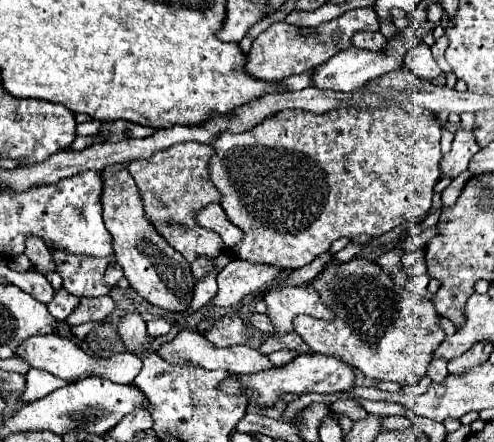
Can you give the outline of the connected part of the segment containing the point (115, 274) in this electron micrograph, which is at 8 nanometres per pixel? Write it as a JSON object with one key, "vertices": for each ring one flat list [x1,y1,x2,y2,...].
{"vertices":[[115,262,107,268,107,272,105,272,105,282,109,284,109,286,115,286,119,280,123,278,123,270,121,270,121,266,117,266]]}

